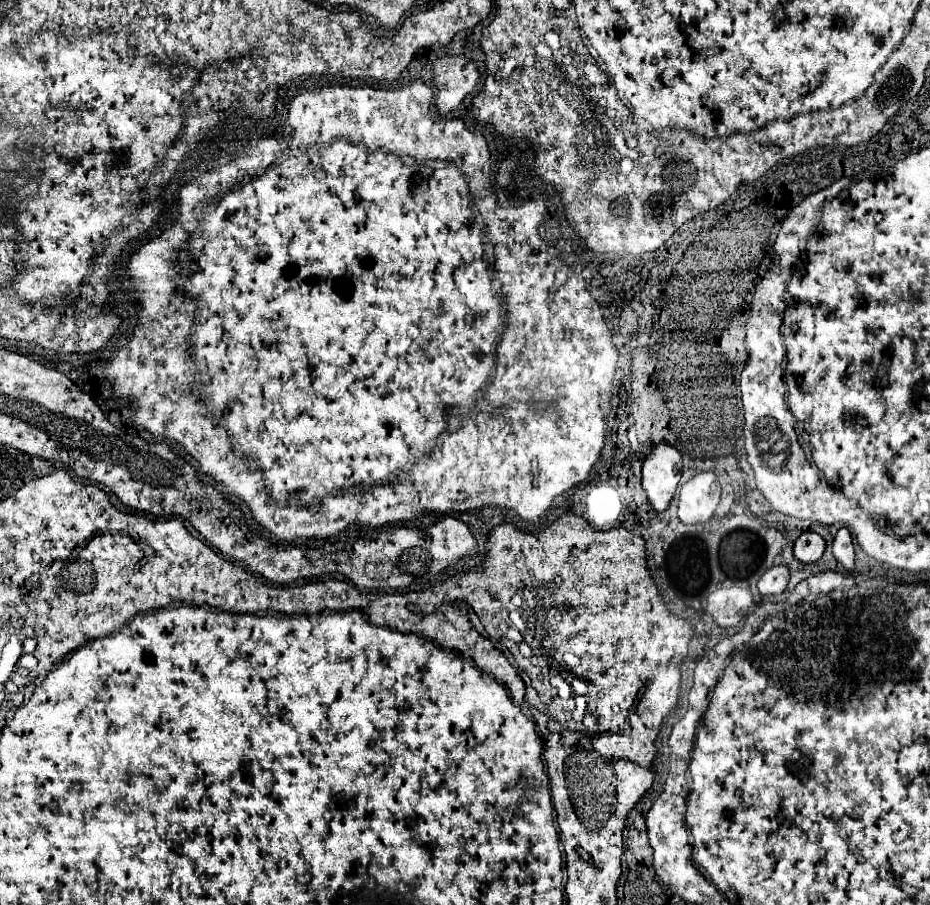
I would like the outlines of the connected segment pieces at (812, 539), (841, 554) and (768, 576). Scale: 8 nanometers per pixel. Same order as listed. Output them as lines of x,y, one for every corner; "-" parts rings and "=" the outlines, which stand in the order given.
803,532
797,538
797,542
793,546
793,552
795,552
795,558
805,562
805,564
817,562
825,552
825,540
815,532
=
841,528
833,540
833,556
847,568
853,570
855,566
855,552
853,552
853,540
851,532
847,528
=
775,566
775,568
769,568
759,578
757,588
761,596
773,596
773,594
781,594
787,588
787,582
789,582
787,566

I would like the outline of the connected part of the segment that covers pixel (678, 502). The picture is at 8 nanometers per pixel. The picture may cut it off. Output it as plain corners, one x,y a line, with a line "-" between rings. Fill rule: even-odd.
686,468
669,508
677,508
679,522
693,526
707,524
717,512
719,502
721,502
721,486
715,474

